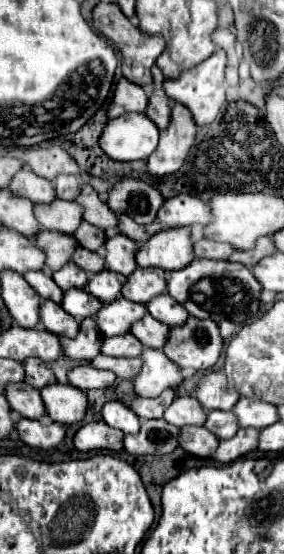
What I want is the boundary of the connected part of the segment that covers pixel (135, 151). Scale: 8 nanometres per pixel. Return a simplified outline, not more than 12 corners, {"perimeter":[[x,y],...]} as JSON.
{"perimeter":[[146,114],[108,120],[98,144],[112,160],[144,160],[158,146]]}

